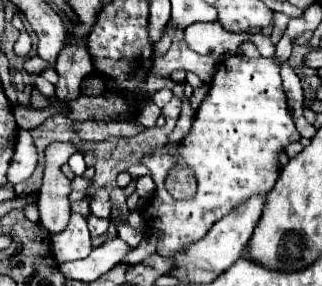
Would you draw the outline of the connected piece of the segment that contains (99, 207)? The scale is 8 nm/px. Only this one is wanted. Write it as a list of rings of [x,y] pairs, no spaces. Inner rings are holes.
[[[103,186],[103,188],[97,188],[97,194],[89,200],[91,204],[91,214],[93,216],[99,216],[99,218],[109,218],[109,212],[111,212],[111,198],[109,198],[109,190]]]

